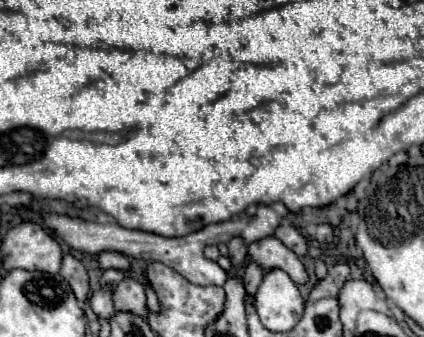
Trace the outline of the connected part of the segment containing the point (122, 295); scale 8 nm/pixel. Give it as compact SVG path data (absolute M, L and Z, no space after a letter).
M124 278L116 286L112 300L114 300L114 310L116 312L132 312L136 316L142 316L144 320L148 318L144 288L134 278Z

